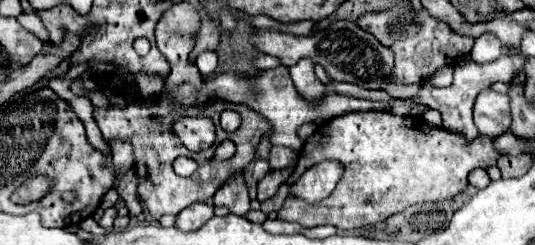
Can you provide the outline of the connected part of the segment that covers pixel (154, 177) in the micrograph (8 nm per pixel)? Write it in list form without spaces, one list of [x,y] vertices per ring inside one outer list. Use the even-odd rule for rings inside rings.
[[[134,101],[126,103],[126,107],[116,107],[112,105],[110,109],[102,109],[102,111],[94,111],[94,119],[102,131],[102,137],[106,143],[118,139],[118,141],[126,141],[132,145],[134,149],[134,171],[136,171],[136,177],[138,177],[138,195],[142,199],[142,203],[146,205],[146,209],[150,211],[150,215],[154,219],[160,219],[162,215],[166,213],[172,213],[172,215],[178,215],[184,207],[192,205],[192,203],[198,203],[198,201],[210,201],[214,197],[214,193],[226,185],[234,175],[242,173],[246,169],[248,163],[254,161],[254,153],[256,153],[256,147],[258,147],[258,141],[260,137],[272,129],[270,121],[266,121],[264,117],[260,117],[258,113],[250,111],[248,107],[244,105],[238,105],[238,103],[228,103],[228,101],[206,101],[202,103],[198,115],[206,115],[206,117],[212,117],[212,121],[216,123],[216,141],[212,147],[204,149],[204,151],[198,151],[198,153],[192,153],[188,151],[180,139],[174,135],[172,127],[170,127],[170,117],[166,119],[164,115],[148,115],[148,117],[142,117],[142,115],[134,115]],[[226,109],[232,109],[240,115],[242,123],[236,131],[228,133],[220,127],[220,113],[226,111]],[[224,139],[230,139],[234,145],[236,145],[236,153],[234,157],[230,157],[228,161],[208,161],[212,155],[214,155],[214,149],[224,141]],[[176,157],[190,157],[190,159],[196,159],[200,161],[200,169],[196,173],[192,173],[190,177],[178,177],[172,169],[172,163]]]

